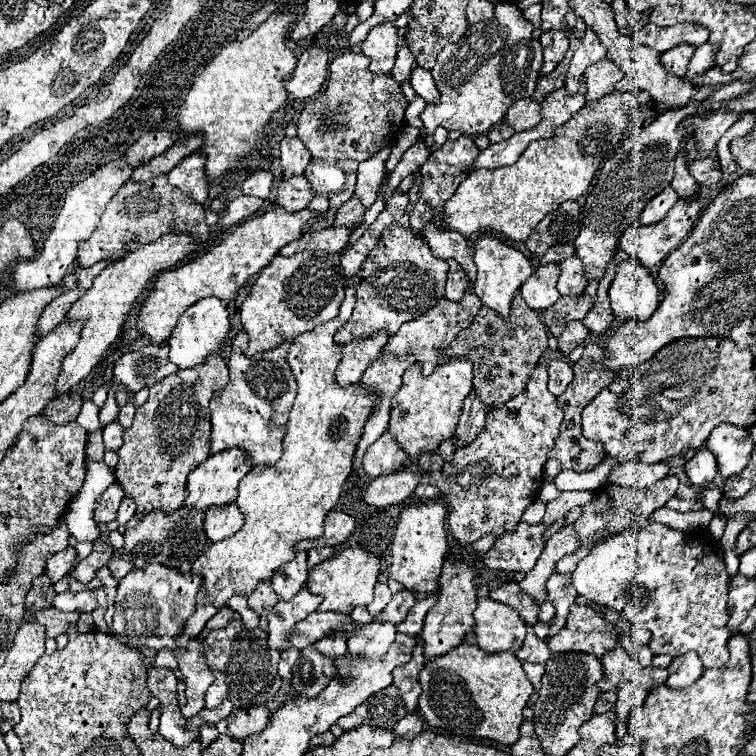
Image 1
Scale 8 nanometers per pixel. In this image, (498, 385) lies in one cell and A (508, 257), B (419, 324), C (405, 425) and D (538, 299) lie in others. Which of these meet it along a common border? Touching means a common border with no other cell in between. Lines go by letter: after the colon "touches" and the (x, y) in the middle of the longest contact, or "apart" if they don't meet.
A: touches (509, 309)
B: touches (459, 333)
C: touches (466, 359)
D: touches (526, 302)

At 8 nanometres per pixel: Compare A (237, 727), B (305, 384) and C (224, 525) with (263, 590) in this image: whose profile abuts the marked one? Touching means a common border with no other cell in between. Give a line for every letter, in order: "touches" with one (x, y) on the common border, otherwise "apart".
A: apart
B: touches (257, 585)
C: apart

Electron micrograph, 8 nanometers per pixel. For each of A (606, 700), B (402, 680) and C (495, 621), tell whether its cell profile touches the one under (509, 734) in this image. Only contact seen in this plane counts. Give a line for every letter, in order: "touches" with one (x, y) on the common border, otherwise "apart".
A: apart
B: touches (420, 685)
C: touches (489, 652)

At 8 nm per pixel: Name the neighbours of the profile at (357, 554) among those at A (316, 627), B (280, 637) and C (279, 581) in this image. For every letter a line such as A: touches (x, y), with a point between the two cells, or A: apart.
A: touches (333, 611)
B: touches (315, 593)
C: touches (307, 577)

